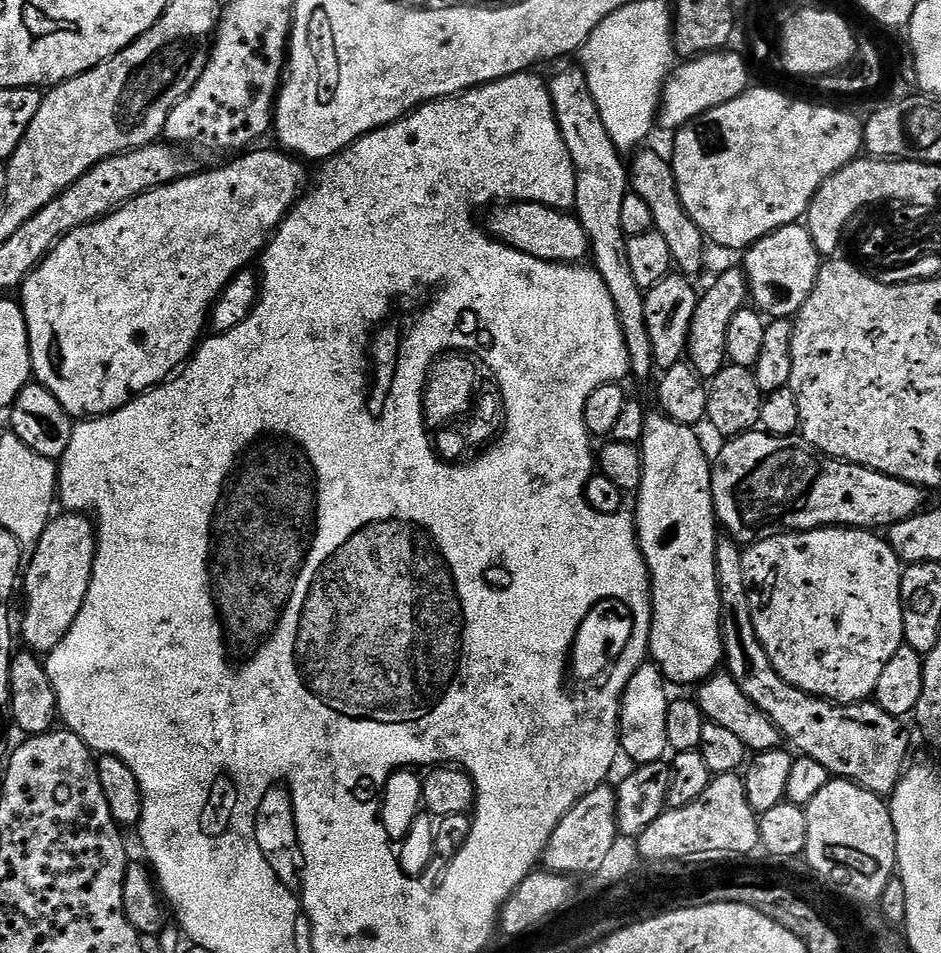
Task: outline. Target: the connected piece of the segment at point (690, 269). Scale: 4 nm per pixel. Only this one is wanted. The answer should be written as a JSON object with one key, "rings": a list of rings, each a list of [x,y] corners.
{"rings":[[[641,149],[629,171],[629,185],[631,191],[638,194],[650,206],[650,214],[654,214],[654,230],[666,238],[670,245],[673,265],[685,277],[696,278],[704,268],[704,244],[706,238],[698,230],[696,223],[686,214],[682,206],[682,198],[678,194],[677,182],[674,178],[671,161],[652,150]]]}

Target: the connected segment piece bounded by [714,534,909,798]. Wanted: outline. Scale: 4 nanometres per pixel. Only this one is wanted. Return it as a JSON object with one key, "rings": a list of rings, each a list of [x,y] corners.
{"rings":[[[724,534],[716,541],[714,558],[724,643],[723,667],[727,675],[738,682],[738,690],[742,690],[742,694],[746,694],[746,698],[750,698],[750,702],[754,702],[754,706],[758,706],[758,710],[762,710],[762,714],[774,722],[781,737],[799,755],[822,762],[833,777],[860,784],[878,797],[891,797],[909,763],[908,736],[900,725],[903,723],[897,717],[886,714],[886,710],[879,708],[875,702],[837,704],[787,684],[770,662],[758,638],[758,630],[754,630],[744,569],[744,548]]]}

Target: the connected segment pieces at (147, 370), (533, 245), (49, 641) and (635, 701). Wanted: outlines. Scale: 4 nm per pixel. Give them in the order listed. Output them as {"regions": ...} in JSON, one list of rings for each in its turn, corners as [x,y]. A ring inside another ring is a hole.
{"regions":[[[[283,150],[256,151],[249,151],[233,159],[236,161],[226,165],[225,168],[212,168],[209,172],[201,170],[195,176],[187,176],[172,184],[163,184],[160,188],[143,192],[138,198],[126,202],[118,211],[111,212],[93,224],[74,229],[73,232],[59,240],[42,263],[26,277],[18,292],[18,303],[24,309],[28,327],[32,374],[39,384],[46,386],[46,390],[54,394],[54,398],[58,398],[58,402],[62,402],[69,416],[73,418],[108,416],[135,400],[136,397],[143,396],[148,389],[165,383],[173,373],[188,363],[205,335],[212,306],[220,297],[220,292],[243,268],[253,263],[251,260],[255,256],[257,259],[263,253],[270,237],[284,221],[284,217],[291,212],[302,192],[300,183],[304,180],[305,165],[297,157]]],[[[508,202],[491,209],[492,217],[486,223],[486,231],[494,240],[507,244],[527,256],[545,260],[551,264],[579,265],[590,256],[588,235],[582,230],[582,222],[571,211],[551,208],[545,204]]],[[[65,511],[63,515],[53,515],[48,521],[22,576],[24,621],[20,630],[18,626],[18,632],[24,635],[23,647],[37,654],[52,652],[58,642],[66,638],[70,626],[74,626],[74,618],[78,618],[78,610],[82,610],[82,602],[86,602],[86,590],[90,590],[94,570],[96,529],[93,521],[78,512]]],[[[645,662],[634,670],[634,678],[626,684],[620,703],[620,751],[629,756],[633,765],[649,764],[664,760],[670,749],[666,738],[666,710],[670,693],[669,685],[660,672],[660,667],[651,662]]]]}

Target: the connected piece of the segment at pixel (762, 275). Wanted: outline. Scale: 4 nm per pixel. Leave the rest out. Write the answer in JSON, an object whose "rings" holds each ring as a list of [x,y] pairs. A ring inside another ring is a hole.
{"rings":[[[797,222],[774,230],[747,249],[743,256],[742,267],[748,279],[751,303],[768,318],[786,320],[795,317],[806,298],[810,298],[822,263],[807,227]]]}

